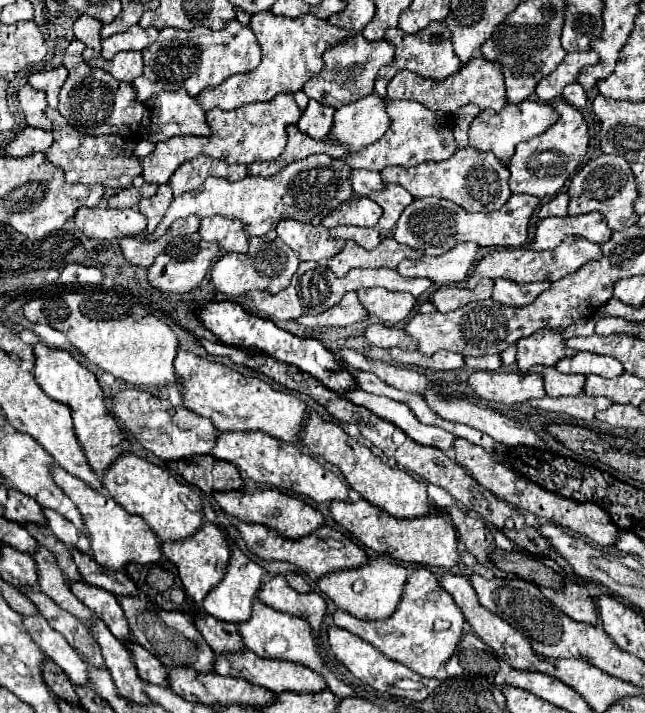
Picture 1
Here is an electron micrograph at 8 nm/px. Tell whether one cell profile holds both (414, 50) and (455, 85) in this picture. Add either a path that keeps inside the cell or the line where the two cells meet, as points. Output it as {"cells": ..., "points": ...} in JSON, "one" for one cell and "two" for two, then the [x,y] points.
{"cells":"two","points":[[387,96],[388,84],[398,72],[407,70],[422,78],[445,80],[458,72],[463,65]]}

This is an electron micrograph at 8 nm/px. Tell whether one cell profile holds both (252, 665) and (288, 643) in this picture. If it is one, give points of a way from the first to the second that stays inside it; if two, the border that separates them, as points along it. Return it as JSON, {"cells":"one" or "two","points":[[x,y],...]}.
{"cells":"two","points":[[247,649],[262,658],[287,660],[288,662],[303,664],[306,668],[321,674],[326,679],[328,689]]}

